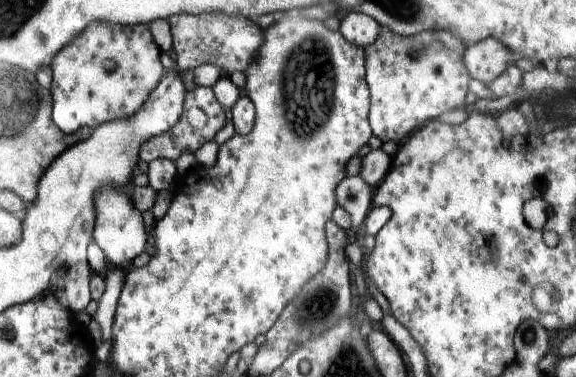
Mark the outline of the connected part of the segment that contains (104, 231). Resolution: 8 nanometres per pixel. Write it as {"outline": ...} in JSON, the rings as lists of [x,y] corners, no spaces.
{"outline":[[[130,187],[109,188],[98,195],[95,232],[95,241],[105,250],[112,267],[125,270],[131,270],[135,258],[147,253],[147,246],[152,241],[147,233],[143,212],[133,203],[129,191]]]}

